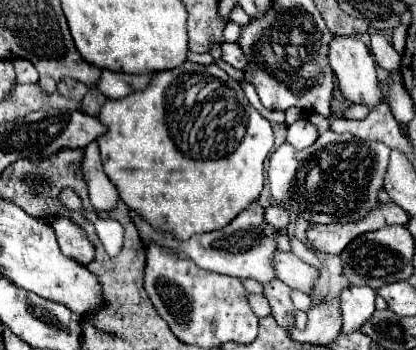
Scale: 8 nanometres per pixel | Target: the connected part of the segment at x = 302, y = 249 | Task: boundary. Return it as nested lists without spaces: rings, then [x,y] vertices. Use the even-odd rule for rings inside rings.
[[[295,237],[290,238],[291,250],[295,252],[295,255],[301,258],[304,262],[319,269],[321,263],[318,260],[316,254],[310,250],[302,241]]]

